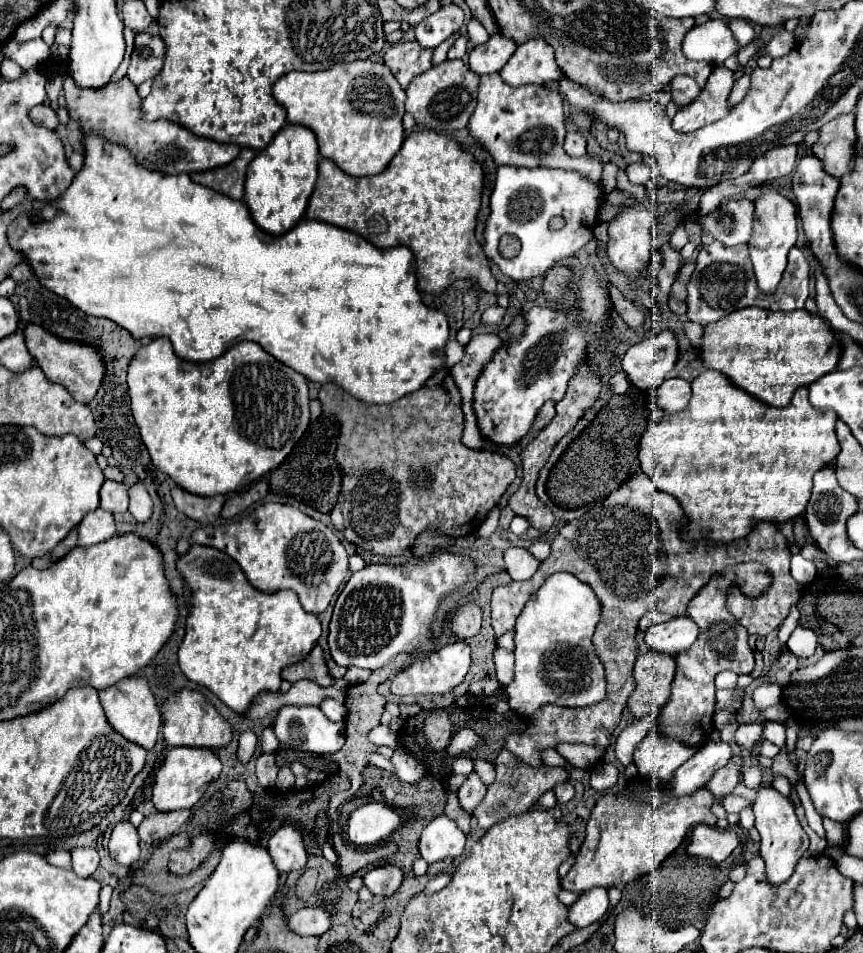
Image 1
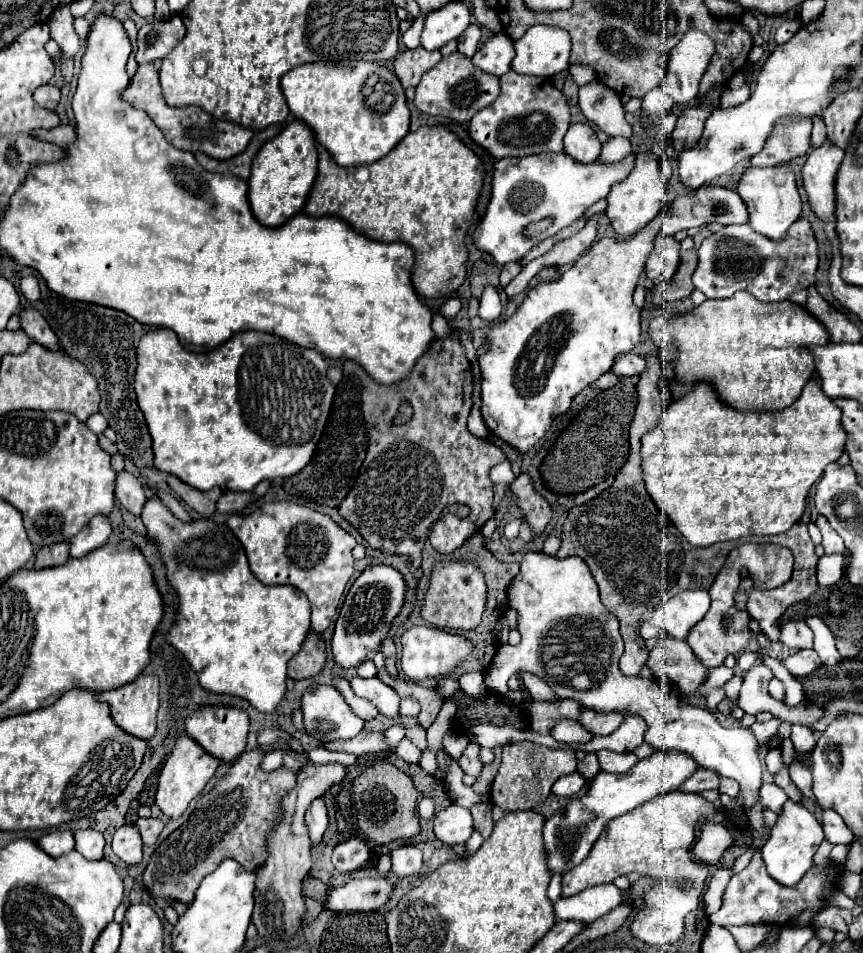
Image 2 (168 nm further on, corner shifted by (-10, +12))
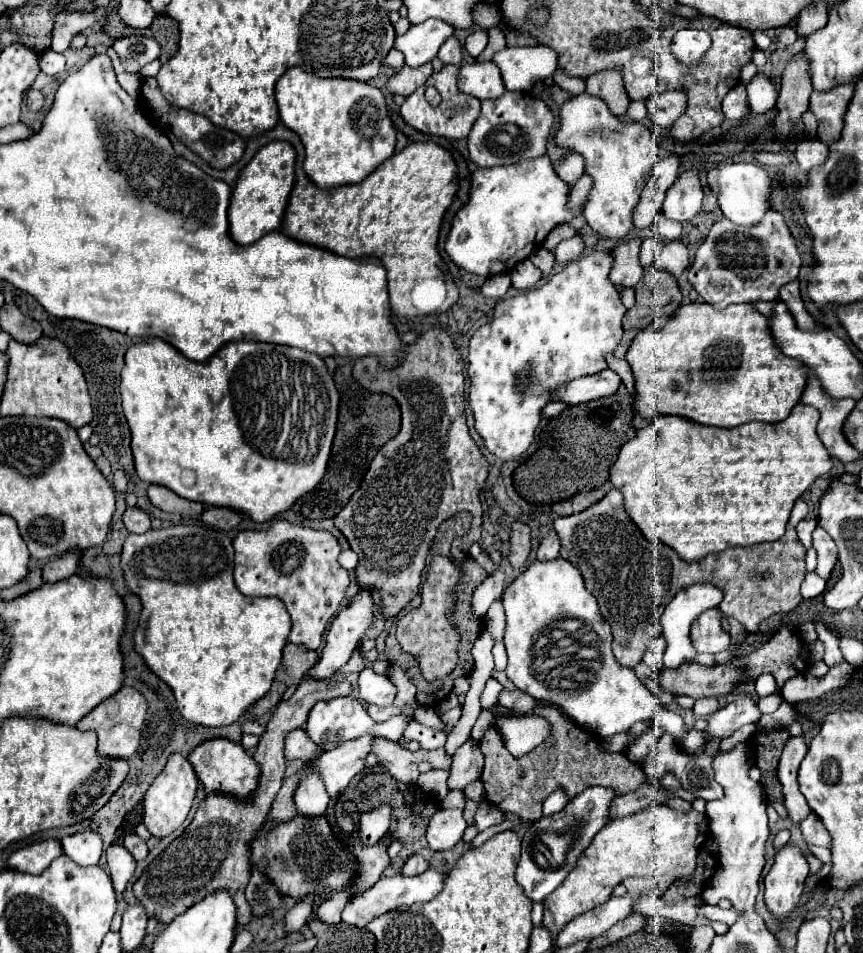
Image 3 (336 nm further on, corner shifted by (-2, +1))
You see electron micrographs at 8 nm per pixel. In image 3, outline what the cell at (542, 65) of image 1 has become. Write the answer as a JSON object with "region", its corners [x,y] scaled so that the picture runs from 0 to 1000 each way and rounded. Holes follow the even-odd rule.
{"region":[[[633,47],[586,49],[570,62],[582,77],[589,95],[614,95],[623,85],[642,79],[647,56]]]}

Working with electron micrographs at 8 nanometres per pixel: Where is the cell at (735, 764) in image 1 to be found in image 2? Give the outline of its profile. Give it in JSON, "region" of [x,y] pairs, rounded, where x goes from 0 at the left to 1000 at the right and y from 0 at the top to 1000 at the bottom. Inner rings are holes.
{"region":[[[806,808],[802,814],[797,814],[790,823],[788,823],[788,831],[813,831],[813,829],[825,829],[832,827],[832,812],[827,812],[825,808]]]}

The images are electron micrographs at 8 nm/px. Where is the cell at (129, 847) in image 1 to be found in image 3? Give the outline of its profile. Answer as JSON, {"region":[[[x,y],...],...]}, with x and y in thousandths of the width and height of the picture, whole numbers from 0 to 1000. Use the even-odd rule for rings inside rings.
{"region":[[[127,887],[123,891],[123,899],[125,899],[125,912],[127,912],[127,920],[132,927],[132,935],[141,937],[151,924],[151,920],[155,918],[158,912],[158,903],[153,901],[153,897],[148,897],[148,891],[141,887]]]}

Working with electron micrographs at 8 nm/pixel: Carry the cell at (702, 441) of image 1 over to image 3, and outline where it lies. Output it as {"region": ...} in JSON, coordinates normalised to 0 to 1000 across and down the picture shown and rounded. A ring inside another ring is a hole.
{"region":[[[925,423],[915,435],[908,442],[902,442],[899,446],[895,444],[864,444],[857,446],[853,450],[834,450],[834,448],[820,448],[820,446],[809,446],[802,444],[800,440],[793,438],[783,438],[783,435],[769,435],[765,440],[760,440],[756,446],[751,446],[749,450],[742,450],[718,473],[716,484],[709,488],[707,492],[707,505],[711,511],[716,511],[723,519],[723,530],[728,540],[732,542],[732,547],[746,557],[746,561],[756,568],[756,570],[772,570],[776,572],[793,589],[811,589],[813,584],[818,584],[820,580],[832,580],[839,578],[844,574],[871,574],[876,570],[888,570],[888,568],[899,568],[908,561],[915,536],[920,532],[920,526],[941,511],[941,507],[950,501],[962,496],[964,492],[964,480],[959,477],[959,473],[952,469],[952,463],[946,454],[946,446],[948,446],[950,433],[934,423]]]}

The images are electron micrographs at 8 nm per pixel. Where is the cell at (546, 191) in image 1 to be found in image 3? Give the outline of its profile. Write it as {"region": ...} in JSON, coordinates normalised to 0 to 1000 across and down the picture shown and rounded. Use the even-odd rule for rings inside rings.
{"region":[[[633,163],[598,173],[554,177],[547,184],[545,211],[524,232],[517,265],[533,282],[552,289],[570,291],[591,286],[598,276],[612,272],[614,265],[630,255],[642,238],[674,226],[677,215],[658,219],[658,211],[660,194],[644,184]]]}

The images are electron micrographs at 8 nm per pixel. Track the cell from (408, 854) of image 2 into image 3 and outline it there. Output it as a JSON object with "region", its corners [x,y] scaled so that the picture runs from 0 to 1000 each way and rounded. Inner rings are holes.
{"region":[[[477,897],[470,901],[470,906],[466,910],[466,918],[480,920],[480,918],[489,918],[494,912],[496,912],[496,903],[489,897]]]}

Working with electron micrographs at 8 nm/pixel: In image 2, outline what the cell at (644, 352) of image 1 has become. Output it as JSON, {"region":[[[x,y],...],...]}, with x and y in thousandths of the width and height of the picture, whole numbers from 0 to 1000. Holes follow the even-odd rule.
{"region":[[[723,371],[714,378],[714,382],[709,384],[709,390],[714,395],[735,395],[735,392],[742,392],[746,388],[746,376],[737,374],[737,371]]]}

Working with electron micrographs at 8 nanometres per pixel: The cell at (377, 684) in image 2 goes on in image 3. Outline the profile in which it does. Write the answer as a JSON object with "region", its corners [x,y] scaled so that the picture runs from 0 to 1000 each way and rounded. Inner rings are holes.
{"region":[[[424,700],[415,710],[415,729],[417,736],[426,740],[450,742],[459,731],[459,721],[447,708],[436,708],[429,700]]]}

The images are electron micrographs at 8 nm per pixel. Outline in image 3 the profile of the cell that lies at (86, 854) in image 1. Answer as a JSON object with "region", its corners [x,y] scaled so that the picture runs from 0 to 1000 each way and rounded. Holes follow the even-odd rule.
{"region":[[[95,872],[72,880],[74,895],[93,910],[111,908],[118,897],[118,880],[109,872]]]}

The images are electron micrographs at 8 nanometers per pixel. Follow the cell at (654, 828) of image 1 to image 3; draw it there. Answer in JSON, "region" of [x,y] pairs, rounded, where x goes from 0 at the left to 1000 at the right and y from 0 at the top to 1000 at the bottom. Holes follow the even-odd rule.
{"region":[[[756,845],[732,857],[709,859],[672,897],[667,912],[635,943],[630,943],[630,973],[644,979],[667,960],[705,945],[711,929],[725,920],[800,920],[809,910],[809,895],[820,880],[820,859],[809,851],[783,851],[774,845]]]}

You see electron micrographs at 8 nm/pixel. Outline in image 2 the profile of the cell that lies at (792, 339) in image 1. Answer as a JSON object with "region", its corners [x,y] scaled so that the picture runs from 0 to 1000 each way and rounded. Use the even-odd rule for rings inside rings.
{"region":[[[853,306],[846,313],[816,315],[800,327],[788,332],[760,332],[753,338],[753,355],[769,365],[781,357],[781,392],[790,403],[823,403],[841,426],[860,432],[899,432],[915,426],[929,411],[932,403],[944,392],[943,378],[936,361],[959,361],[959,350],[952,340],[929,321],[908,317],[881,317],[869,306]]]}

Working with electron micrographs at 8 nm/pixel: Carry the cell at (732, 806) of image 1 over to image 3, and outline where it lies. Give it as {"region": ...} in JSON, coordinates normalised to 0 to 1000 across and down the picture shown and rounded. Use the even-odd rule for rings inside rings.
{"region":[[[772,771],[765,773],[760,784],[749,794],[746,809],[751,813],[751,820],[758,824],[762,824],[772,811],[779,811],[788,820],[790,828],[818,841],[834,838],[839,834],[837,826],[827,820],[823,794],[820,792],[806,792],[806,794],[790,792],[781,784],[781,778]]]}

